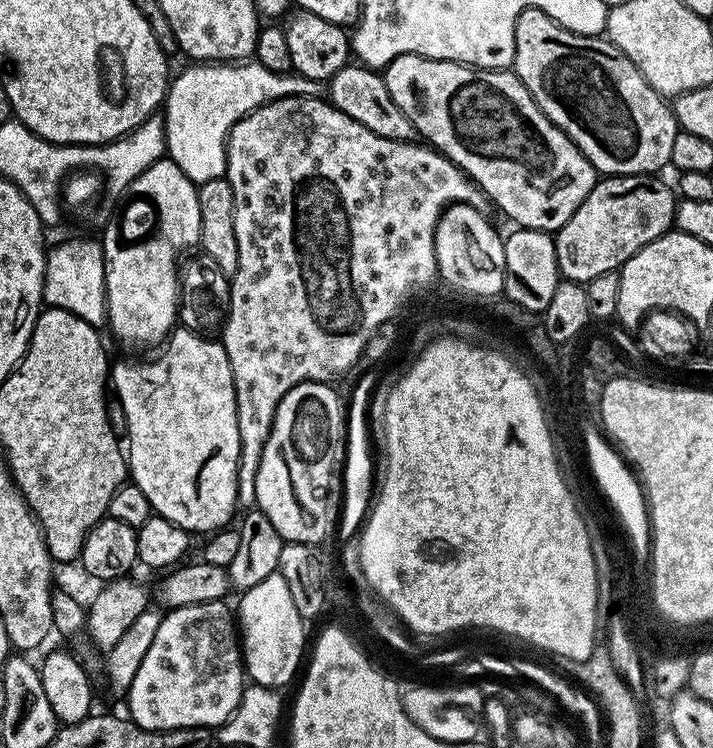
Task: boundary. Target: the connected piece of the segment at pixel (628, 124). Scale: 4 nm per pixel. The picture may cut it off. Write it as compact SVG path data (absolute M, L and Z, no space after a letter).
M527 8L522 10L522 14L518 14L518 22L514 26L514 46L516 47L514 71L517 78L526 86L526 90L530 90L534 102L543 110L546 118L550 118L550 122L554 122L554 126L558 126L574 141L578 150L582 150L586 159L595 166L597 173L604 176L646 176L659 173L659 168L667 169L671 165L670 149L674 146L674 138L678 131L672 105L665 97L659 96L652 89L650 82L646 82L646 78L642 78L638 66L634 66L634 62L630 62L630 58L626 58L626 54L622 54L622 50L618 50L618 46L611 44L604 36L574 34L563 28L558 22L554 22L554 18L542 14L542 10L537 8Z

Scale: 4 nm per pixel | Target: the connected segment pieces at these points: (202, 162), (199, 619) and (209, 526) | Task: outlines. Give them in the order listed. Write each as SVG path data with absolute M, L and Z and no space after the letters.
M192 62L180 73L175 73L167 97L162 105L162 119L166 130L166 156L199 186L214 178L226 176L226 150L230 130L246 114L287 96L310 96L318 88L317 81L308 80L305 76L292 72L275 72L266 70L266 66L255 62Z
M215 600L173 608L161 619L138 675L126 694L127 715L146 730L219 729L234 714L246 687L238 624L227 603Z
M183 326L173 331L159 352L157 360L144 360L141 364L136 360L120 360L110 368L110 384L114 392L116 388L128 427L126 459L130 480L150 498L155 515L182 526L190 534L213 534L229 527L232 515L238 512L240 435L230 358L226 358L219 339L200 336Z

